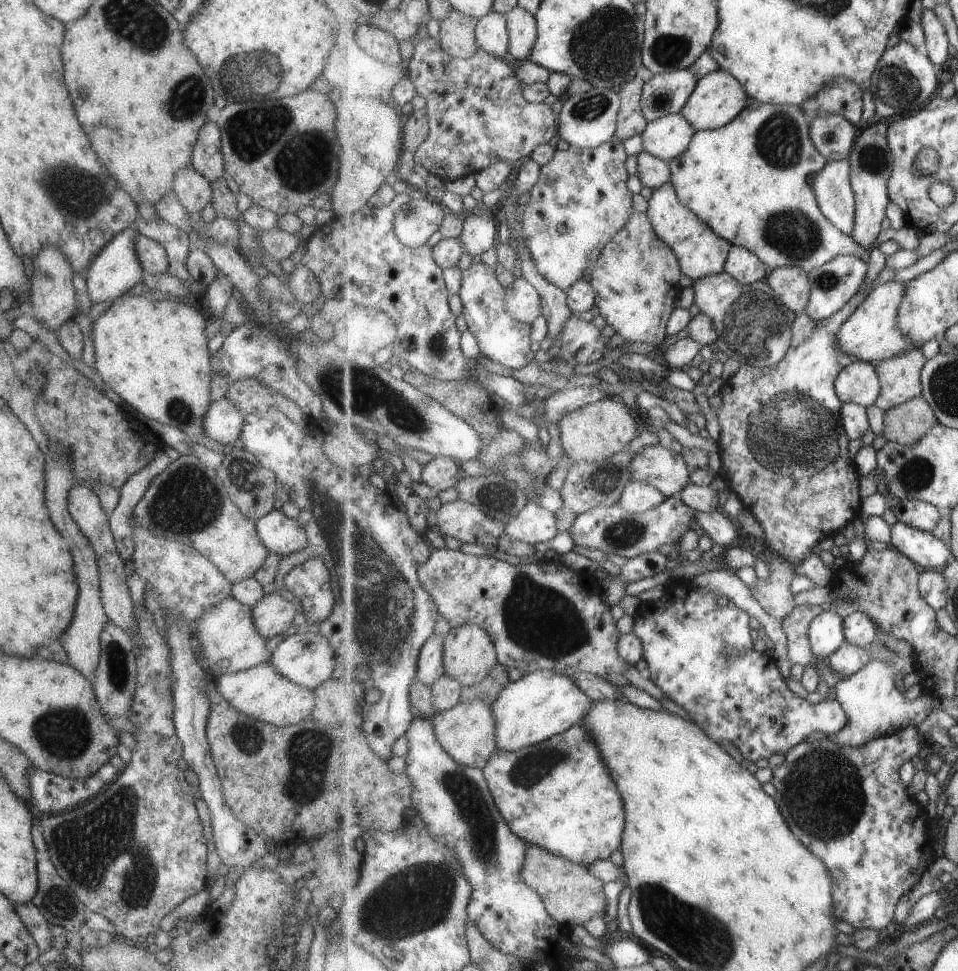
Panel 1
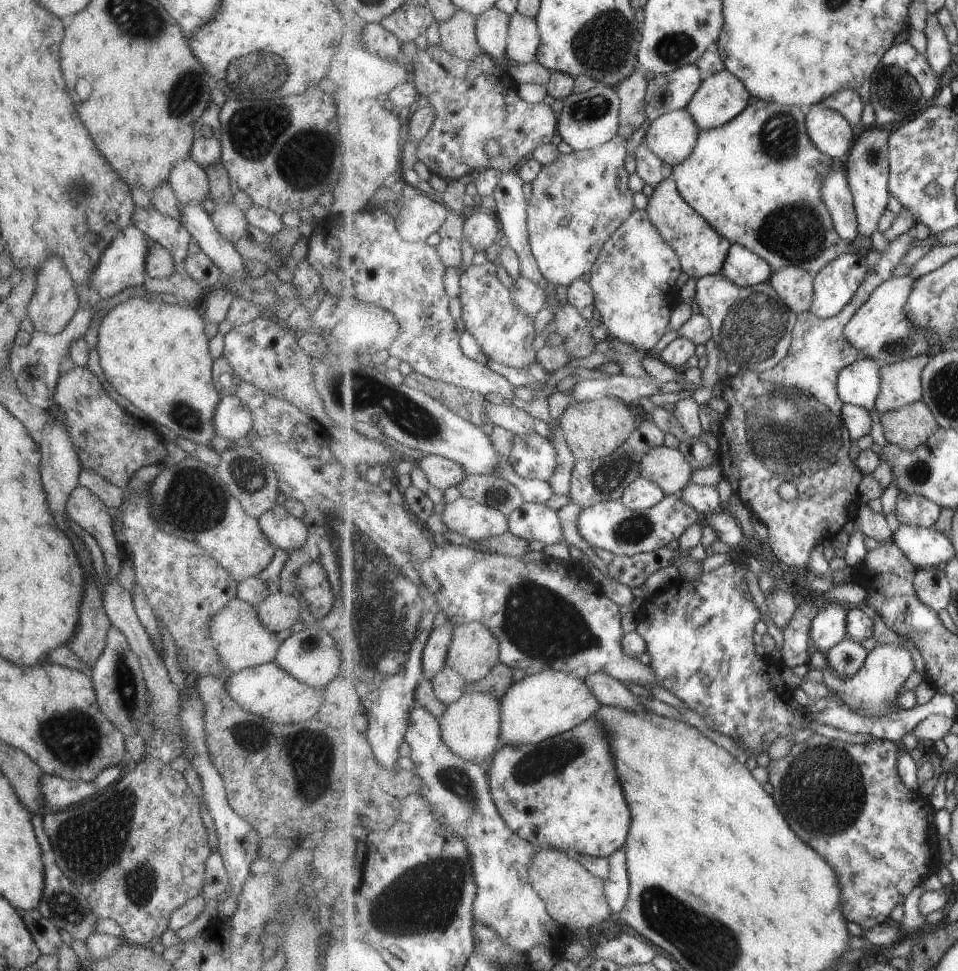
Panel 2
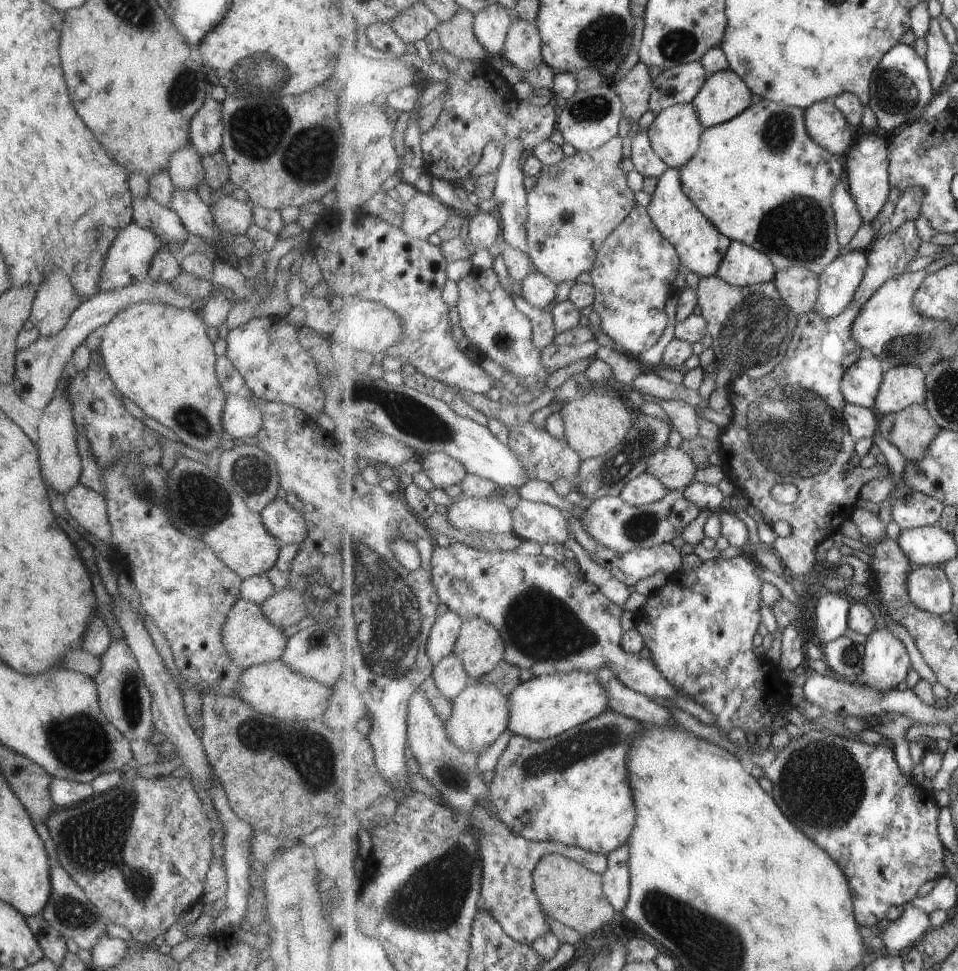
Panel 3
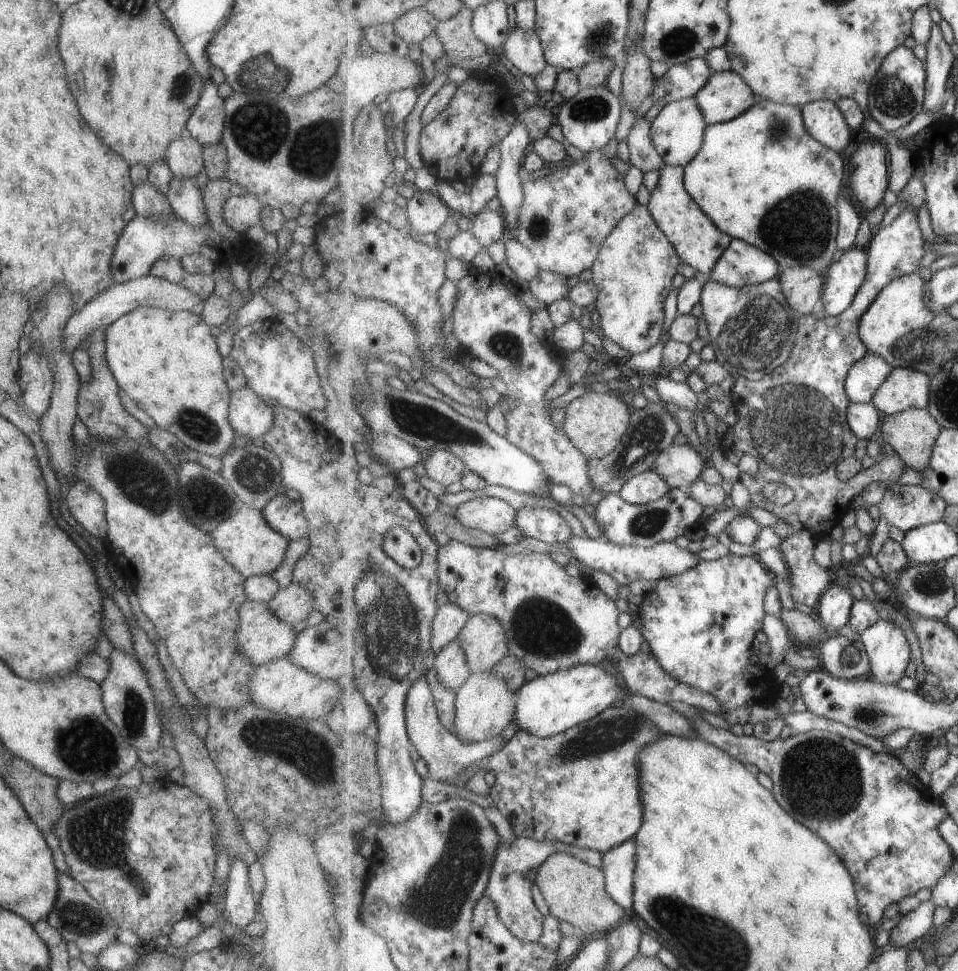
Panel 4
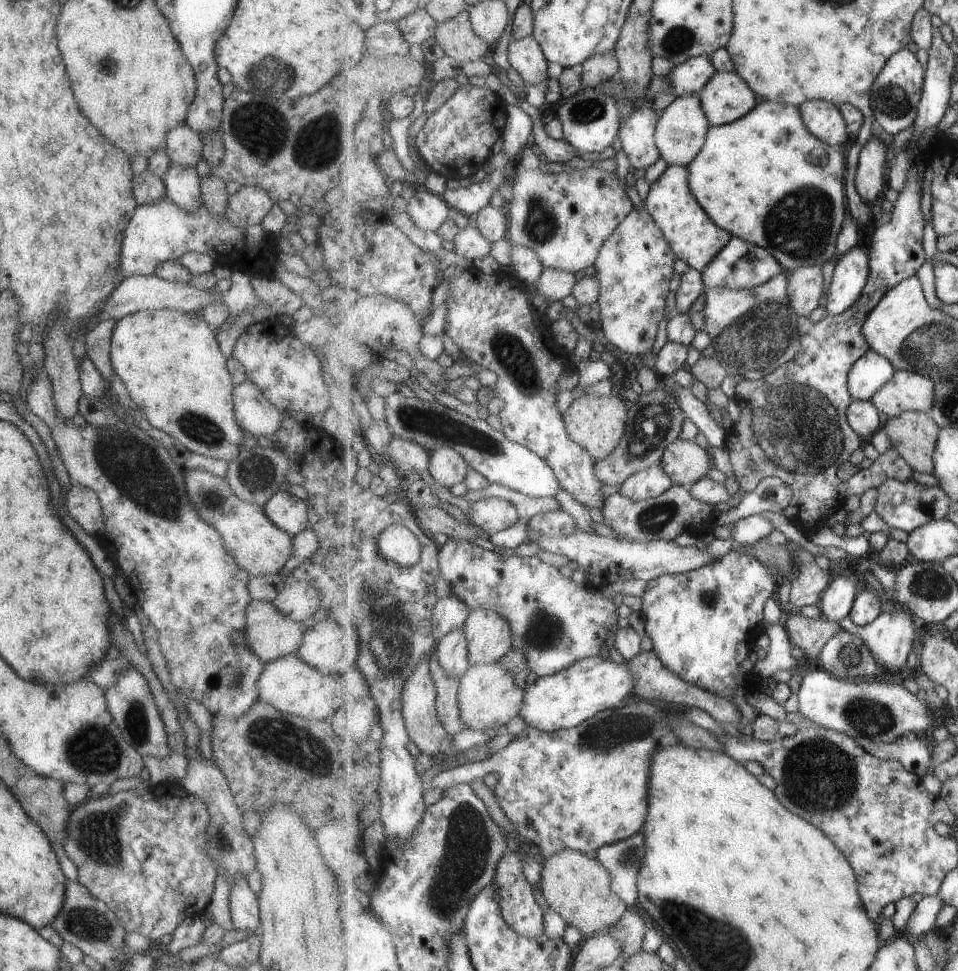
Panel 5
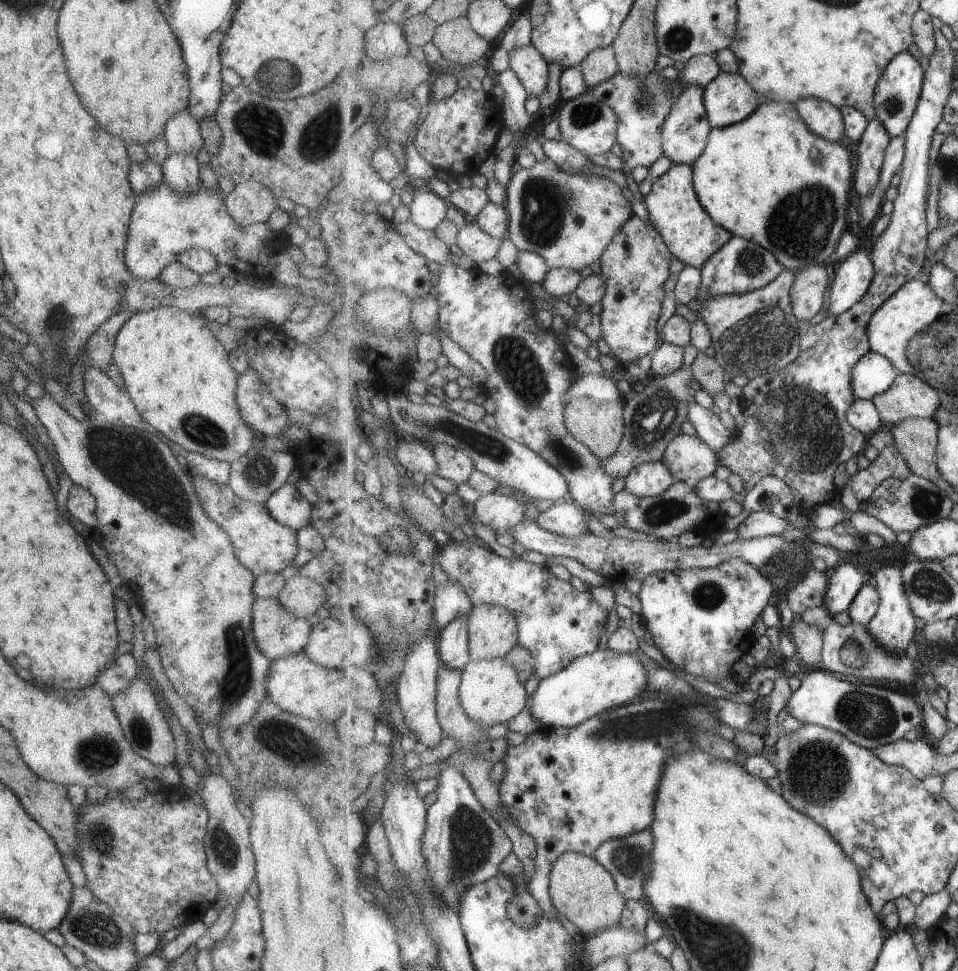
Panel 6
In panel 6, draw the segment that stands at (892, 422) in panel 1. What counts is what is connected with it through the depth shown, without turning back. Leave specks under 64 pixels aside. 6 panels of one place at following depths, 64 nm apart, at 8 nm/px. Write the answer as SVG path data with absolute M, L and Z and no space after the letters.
M907 418L889 428L912 472L933 482L942 478L938 467L940 427L934 418Z

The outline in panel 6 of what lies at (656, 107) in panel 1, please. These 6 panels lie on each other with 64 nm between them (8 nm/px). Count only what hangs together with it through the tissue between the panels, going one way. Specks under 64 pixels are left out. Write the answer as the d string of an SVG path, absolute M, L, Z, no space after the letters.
M717 53L698 55L685 63L683 70L678 74L678 79L683 88L687 86L706 87L721 72L721 66L717 62Z

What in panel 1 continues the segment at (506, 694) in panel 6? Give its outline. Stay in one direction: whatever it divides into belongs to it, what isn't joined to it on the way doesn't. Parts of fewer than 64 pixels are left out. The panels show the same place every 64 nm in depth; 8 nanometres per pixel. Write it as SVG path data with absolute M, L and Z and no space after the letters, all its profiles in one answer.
M477 698L477 700L459 701L457 706L453 706L447 712L436 714L432 719L441 746L446 748L447 752L463 766L483 769L498 749L497 720L495 720L494 706L489 704L487 700Z

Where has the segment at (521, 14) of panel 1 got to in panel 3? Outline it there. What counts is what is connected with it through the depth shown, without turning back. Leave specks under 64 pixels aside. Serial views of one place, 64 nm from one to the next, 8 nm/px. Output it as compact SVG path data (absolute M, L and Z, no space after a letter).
M514 20L502 53L506 61L523 71L536 70L544 62L542 37L535 23Z

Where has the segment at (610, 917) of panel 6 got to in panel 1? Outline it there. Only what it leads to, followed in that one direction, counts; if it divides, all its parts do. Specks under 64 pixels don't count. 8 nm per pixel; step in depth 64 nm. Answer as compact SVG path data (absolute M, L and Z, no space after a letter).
M529 845L525 864L523 864L522 879L527 886L542 895L549 914L557 920L568 925L569 928L587 924L597 914L603 914L608 909L607 895L605 894L603 879L591 874L586 866L571 862L563 856L555 856L549 850L537 845Z

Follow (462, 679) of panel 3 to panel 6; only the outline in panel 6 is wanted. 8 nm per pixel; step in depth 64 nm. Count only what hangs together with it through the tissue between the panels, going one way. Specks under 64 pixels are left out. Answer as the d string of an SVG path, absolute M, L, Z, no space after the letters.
M461 614L455 618L451 626L439 633L439 654L443 666L462 671L469 662L470 640L469 640L469 618L470 614Z

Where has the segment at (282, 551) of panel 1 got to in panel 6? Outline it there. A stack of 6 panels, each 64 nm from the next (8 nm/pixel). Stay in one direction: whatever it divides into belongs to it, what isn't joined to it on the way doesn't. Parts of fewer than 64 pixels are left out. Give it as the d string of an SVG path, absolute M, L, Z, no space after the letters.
M293 477L290 481L283 483L269 495L264 507L275 522L297 531L309 523L311 505L299 496L293 483Z

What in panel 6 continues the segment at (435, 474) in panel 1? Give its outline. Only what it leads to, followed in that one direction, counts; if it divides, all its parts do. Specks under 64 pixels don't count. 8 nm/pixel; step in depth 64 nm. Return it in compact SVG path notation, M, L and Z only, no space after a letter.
M443 443L434 446L433 449L439 462L437 476L452 480L457 485L468 482L475 469L475 462L467 456L465 450Z

